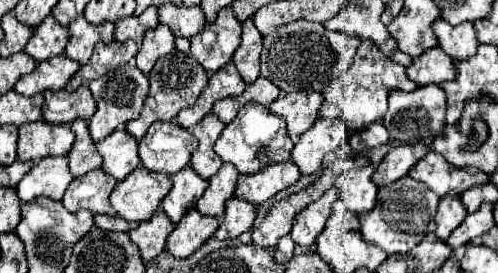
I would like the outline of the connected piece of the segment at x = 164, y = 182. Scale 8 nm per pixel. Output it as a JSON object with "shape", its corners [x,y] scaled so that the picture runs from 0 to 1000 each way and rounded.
{"shape":[[[277,604],[221,714],[225,758],[257,810],[293,810],[321,758],[345,663],[333,634],[309,634]]]}

